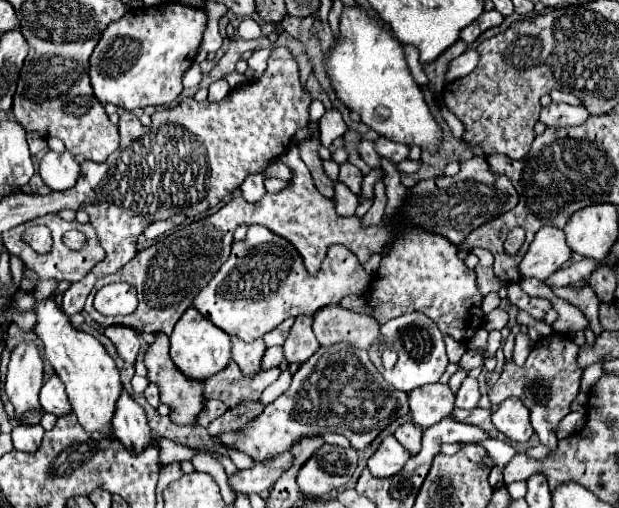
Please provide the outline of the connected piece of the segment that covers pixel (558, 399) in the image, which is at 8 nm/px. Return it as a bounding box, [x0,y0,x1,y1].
[487,332,583,452]

